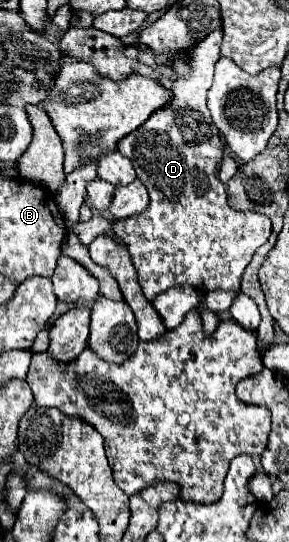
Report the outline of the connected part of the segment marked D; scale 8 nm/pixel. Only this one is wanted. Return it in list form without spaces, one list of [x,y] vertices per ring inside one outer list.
[[[215,30],[205,40],[195,44],[195,48],[171,56],[167,60],[167,68],[177,74],[177,78],[171,80],[171,100],[167,108],[159,108],[159,112],[153,112],[153,116],[141,128],[131,132],[121,142],[123,154],[127,152],[133,156],[135,150],[135,172],[149,190],[151,202],[145,212],[117,220],[115,236],[119,236],[127,246],[139,276],[139,284],[149,302],[155,300],[157,294],[177,284],[191,284],[199,292],[211,292],[217,288],[239,290],[243,270],[251,262],[253,252],[261,244],[265,244],[271,234],[271,222],[267,216],[255,212],[237,212],[227,204],[227,190],[217,178],[219,164],[223,160],[223,142],[207,110],[207,92],[213,84],[213,68],[219,60],[221,42],[223,32]]]

